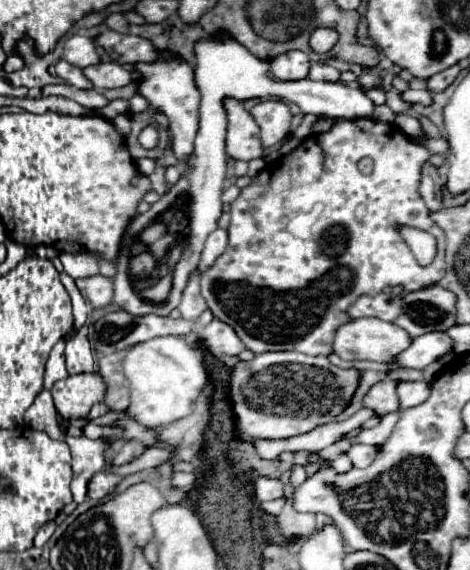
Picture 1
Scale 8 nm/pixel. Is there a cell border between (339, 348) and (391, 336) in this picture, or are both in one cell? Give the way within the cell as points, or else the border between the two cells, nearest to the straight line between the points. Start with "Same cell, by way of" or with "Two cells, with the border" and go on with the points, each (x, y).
Same cell, by way of (391, 337)

